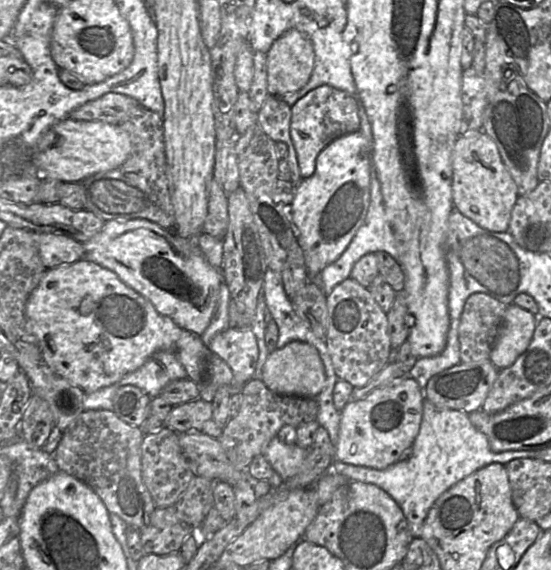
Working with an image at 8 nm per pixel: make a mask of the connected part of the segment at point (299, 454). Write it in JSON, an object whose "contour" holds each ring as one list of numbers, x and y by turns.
{"contour":[[273,438,265,449,263,456,270,463,274,472,283,480,293,477,301,468,308,450,297,444,288,445]]}

